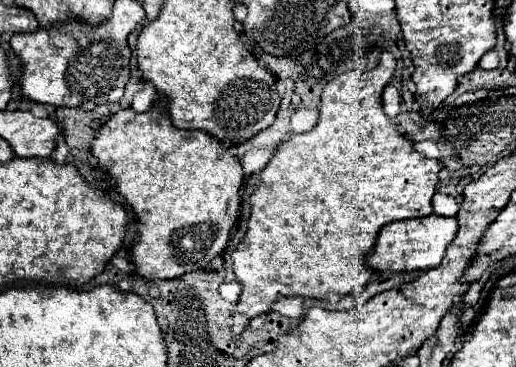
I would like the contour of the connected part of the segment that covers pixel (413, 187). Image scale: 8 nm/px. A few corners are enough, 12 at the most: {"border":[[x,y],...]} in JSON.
{"border":[[333,78],[261,170],[235,338],[283,296],[361,292],[381,226],[431,214],[439,160]]}

